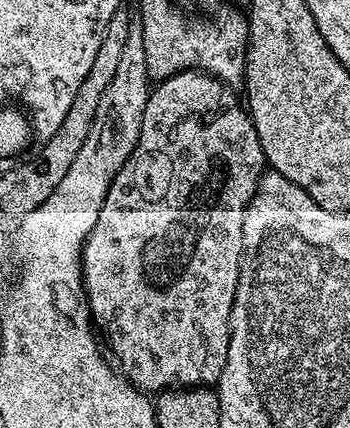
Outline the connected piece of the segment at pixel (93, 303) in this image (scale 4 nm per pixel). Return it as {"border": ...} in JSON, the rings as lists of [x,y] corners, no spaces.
{"border":[[[185,70],[182,74],[164,79],[152,87],[135,148],[115,176],[107,192],[107,200],[103,200],[99,220],[95,220],[95,228],[91,228],[81,253],[81,277],[85,280],[85,295],[89,297],[92,321],[105,325],[105,330],[109,333],[109,342],[113,345],[112,357],[117,357],[121,361],[120,369],[124,377],[142,392],[185,388],[190,384],[209,388],[220,382],[221,373],[227,364],[231,308],[235,304],[235,292],[239,276],[243,272],[245,258],[243,216],[267,166],[265,153],[261,151],[259,144],[259,136],[253,127],[253,120],[249,117],[248,109],[242,103],[241,106],[237,103],[236,96],[237,94],[220,79],[213,77],[209,72],[199,70]]]}

